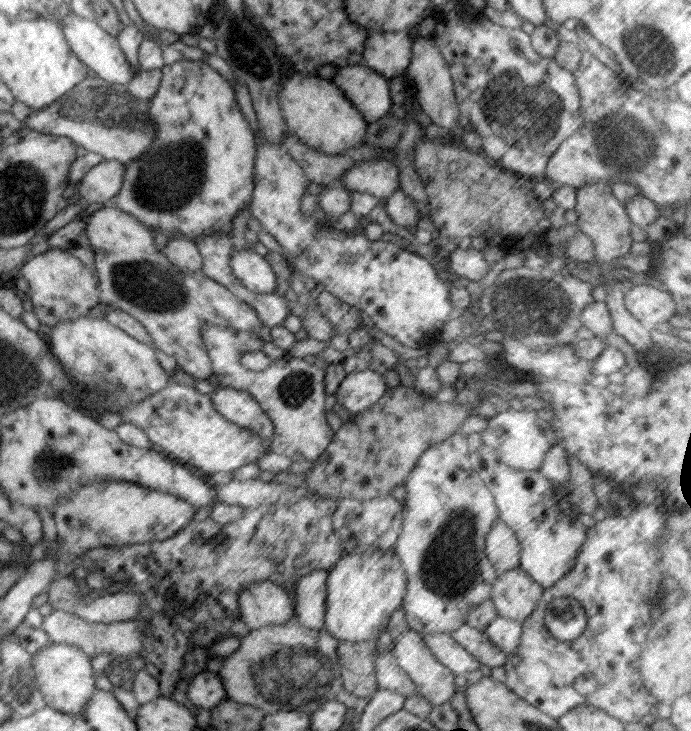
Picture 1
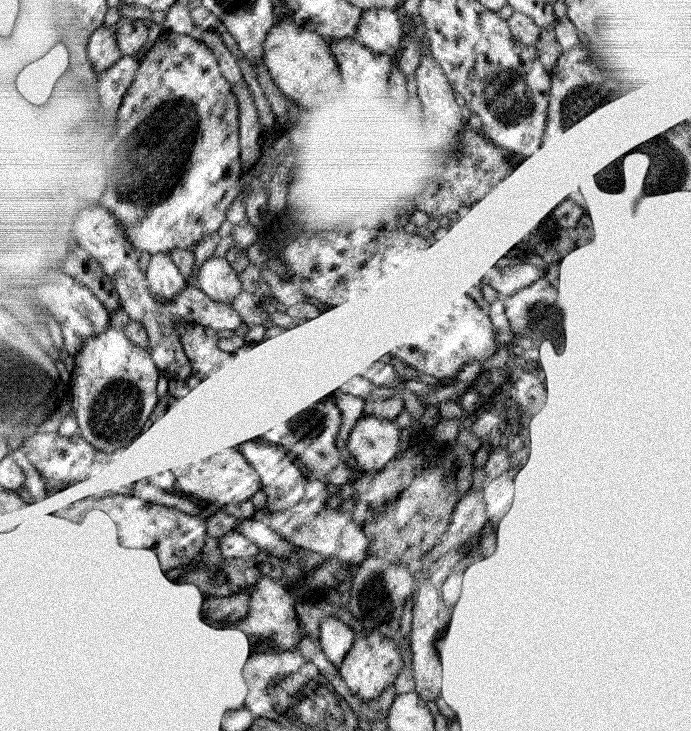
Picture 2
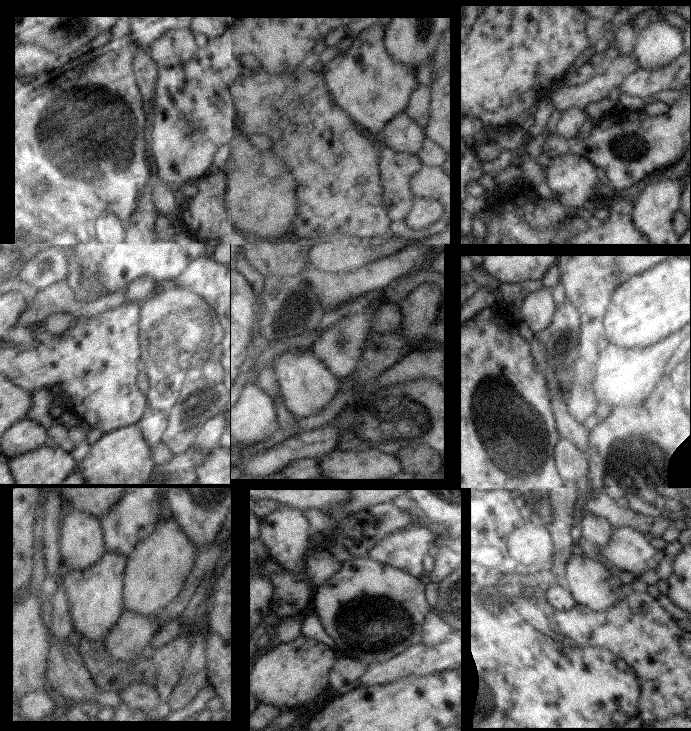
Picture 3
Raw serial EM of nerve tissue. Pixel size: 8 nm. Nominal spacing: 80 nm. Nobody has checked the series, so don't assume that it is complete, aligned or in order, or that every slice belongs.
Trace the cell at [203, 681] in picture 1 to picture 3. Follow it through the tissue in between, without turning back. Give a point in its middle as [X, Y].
[23, 435]

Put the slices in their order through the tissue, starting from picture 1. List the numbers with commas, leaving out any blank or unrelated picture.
1, 2, 3

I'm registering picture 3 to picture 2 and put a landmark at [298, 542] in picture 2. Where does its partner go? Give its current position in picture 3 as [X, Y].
[390, 254]

